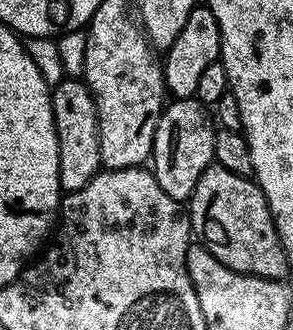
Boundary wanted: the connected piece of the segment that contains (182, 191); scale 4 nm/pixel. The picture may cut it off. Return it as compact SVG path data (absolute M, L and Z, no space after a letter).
M174 99L165 104L156 125L152 170L160 189L164 189L168 197L189 200L196 189L196 181L200 181L200 177L214 163L215 130L216 119L211 108L199 99Z

